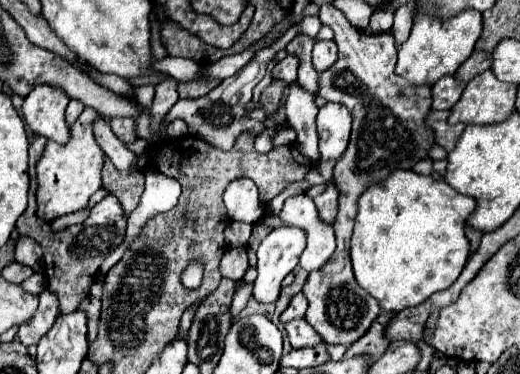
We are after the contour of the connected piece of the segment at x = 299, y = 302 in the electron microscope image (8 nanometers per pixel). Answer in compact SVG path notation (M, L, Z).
M302 293L294 295L294 299L292 299L290 305L286 307L286 311L280 315L280 321L282 321L282 323L288 323L288 321L292 321L292 319L304 317L304 315L306 315L306 307L308 307L306 297L304 297Z

